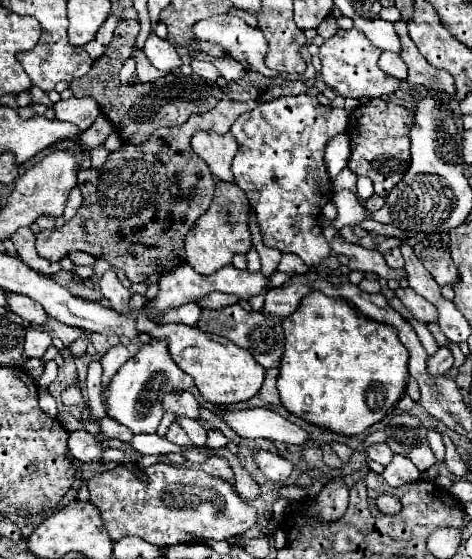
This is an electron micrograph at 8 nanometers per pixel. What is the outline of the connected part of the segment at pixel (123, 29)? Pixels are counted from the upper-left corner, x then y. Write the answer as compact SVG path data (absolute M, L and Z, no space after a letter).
M120 21L108 49L104 51L104 57L98 57L94 61L88 75L70 83L74 97L94 97L102 109L102 115L112 121L112 125L114 125L116 133L122 137L122 141L132 143L132 145L140 145L140 143L148 141L150 135L158 127L182 125L184 121L190 119L190 115L210 111L212 107L216 107L216 103L222 97L222 89L216 83L204 81L198 75L186 77L186 75L168 73L154 83L132 83L132 85L116 83L118 71L130 58L138 31L140 31L138 21Z

